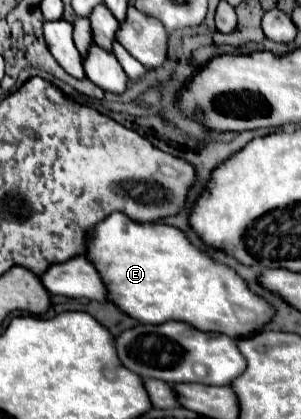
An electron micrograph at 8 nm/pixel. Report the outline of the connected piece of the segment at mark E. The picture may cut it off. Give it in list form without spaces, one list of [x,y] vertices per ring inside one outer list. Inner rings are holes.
[[[111,213],[101,225],[91,231],[87,257],[99,267],[99,273],[109,283],[111,301],[127,315],[141,323],[159,325],[171,319],[187,319],[203,331],[219,331],[235,339],[255,335],[275,317],[275,309],[261,295],[255,295],[247,281],[229,265],[211,259],[205,251],[195,247],[185,231],[165,223],[139,223],[125,213]]]

